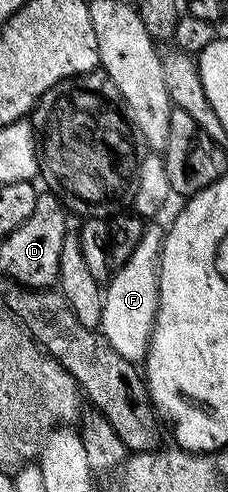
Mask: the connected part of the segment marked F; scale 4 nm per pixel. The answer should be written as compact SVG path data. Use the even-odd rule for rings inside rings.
M151 223L144 228L141 243L137 243L133 255L129 255L129 263L110 274L103 295L99 329L117 355L134 363L142 362L147 356L147 344L151 342L159 310L159 256L163 253L165 229L155 224L159 223Z

